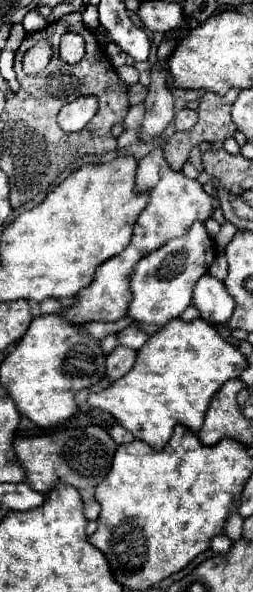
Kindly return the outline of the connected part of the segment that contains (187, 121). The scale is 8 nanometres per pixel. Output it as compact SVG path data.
M182 109L182 111L178 111L178 113L176 113L174 127L176 127L176 131L188 131L196 121L198 121L198 113L196 113L196 111Z

